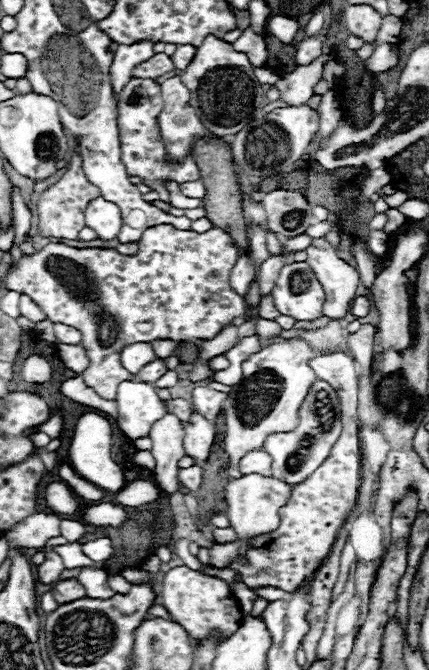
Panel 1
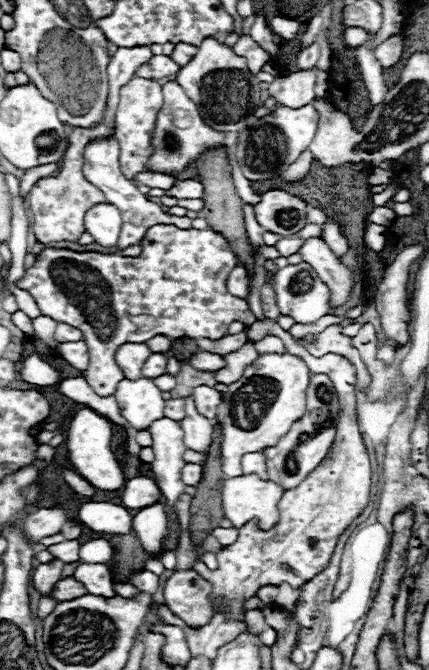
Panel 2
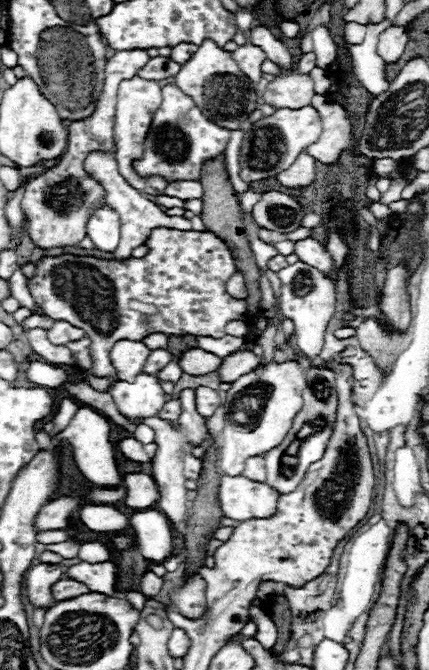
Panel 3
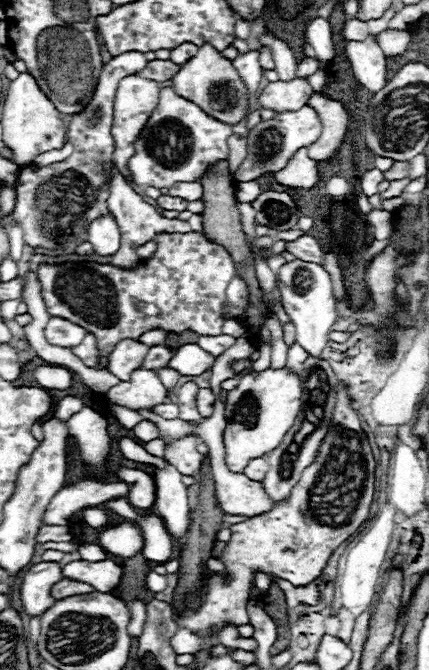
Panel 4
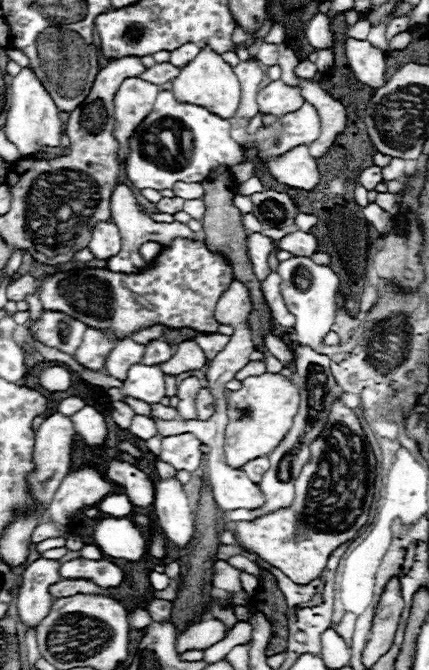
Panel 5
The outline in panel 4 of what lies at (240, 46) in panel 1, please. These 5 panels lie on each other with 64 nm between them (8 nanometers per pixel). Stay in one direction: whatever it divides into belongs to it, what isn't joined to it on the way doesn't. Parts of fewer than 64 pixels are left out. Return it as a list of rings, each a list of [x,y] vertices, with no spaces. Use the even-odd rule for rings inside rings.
[[[250,50],[246,54],[238,54],[234,60],[236,64],[236,70],[240,72],[240,78],[244,80],[244,84],[248,84],[248,90],[250,90],[250,104],[254,106],[258,100],[256,100],[256,88],[262,80],[262,66],[260,66],[260,52],[258,50]]]

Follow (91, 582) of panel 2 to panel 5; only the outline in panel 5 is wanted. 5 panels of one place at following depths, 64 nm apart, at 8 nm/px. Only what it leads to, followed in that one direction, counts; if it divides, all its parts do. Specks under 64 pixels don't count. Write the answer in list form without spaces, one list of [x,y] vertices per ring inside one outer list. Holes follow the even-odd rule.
[[[76,558],[60,566],[60,576],[68,576],[68,580],[92,580],[100,588],[114,588],[120,586],[124,572],[110,560]]]

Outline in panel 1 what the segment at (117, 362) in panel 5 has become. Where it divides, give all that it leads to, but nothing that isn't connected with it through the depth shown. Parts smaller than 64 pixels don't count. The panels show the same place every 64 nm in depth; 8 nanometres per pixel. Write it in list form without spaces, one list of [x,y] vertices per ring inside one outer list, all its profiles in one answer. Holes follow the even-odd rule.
[[[136,342],[136,344],[124,346],[124,350],[120,352],[122,366],[132,374],[138,374],[140,368],[150,364],[154,358],[156,358],[156,354],[154,354],[154,348],[150,342]]]

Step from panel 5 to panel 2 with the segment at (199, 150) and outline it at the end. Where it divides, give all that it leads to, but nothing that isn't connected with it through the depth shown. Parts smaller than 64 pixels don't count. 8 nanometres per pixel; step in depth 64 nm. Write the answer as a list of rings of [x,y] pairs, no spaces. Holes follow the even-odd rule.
[[[176,80],[166,82],[162,86],[162,94],[164,94],[164,106],[156,116],[156,128],[154,128],[154,136],[152,136],[152,146],[156,152],[152,154],[152,158],[148,162],[150,170],[166,172],[166,174],[182,172],[186,166],[194,164],[192,160],[196,160],[196,156],[200,152],[204,152],[204,148],[224,146],[224,134],[216,132],[204,124],[194,102],[186,96],[184,88]]]

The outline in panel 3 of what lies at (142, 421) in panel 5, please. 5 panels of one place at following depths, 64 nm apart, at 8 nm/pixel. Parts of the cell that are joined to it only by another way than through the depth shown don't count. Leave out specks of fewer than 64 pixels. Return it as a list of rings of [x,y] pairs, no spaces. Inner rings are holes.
[[[138,424],[134,438],[136,438],[140,444],[150,444],[150,442],[154,442],[154,432],[152,432],[152,428],[148,428],[146,424]]]

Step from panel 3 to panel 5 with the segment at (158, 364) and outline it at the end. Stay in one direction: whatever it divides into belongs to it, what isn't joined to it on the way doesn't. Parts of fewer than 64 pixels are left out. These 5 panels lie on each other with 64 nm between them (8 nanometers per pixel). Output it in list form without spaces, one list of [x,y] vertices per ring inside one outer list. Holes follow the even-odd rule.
[[[154,340],[150,344],[146,344],[146,352],[144,352],[144,364],[154,366],[154,364],[164,364],[174,356],[176,348],[166,344],[164,340]]]

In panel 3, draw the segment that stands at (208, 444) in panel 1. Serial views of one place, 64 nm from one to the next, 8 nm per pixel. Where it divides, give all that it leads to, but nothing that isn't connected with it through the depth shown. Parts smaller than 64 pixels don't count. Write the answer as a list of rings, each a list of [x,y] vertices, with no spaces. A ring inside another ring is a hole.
[[[182,390],[180,402],[182,402],[182,416],[180,416],[178,424],[184,428],[186,440],[192,446],[204,444],[208,440],[208,428],[206,428],[206,418],[200,416],[196,410],[194,390]]]

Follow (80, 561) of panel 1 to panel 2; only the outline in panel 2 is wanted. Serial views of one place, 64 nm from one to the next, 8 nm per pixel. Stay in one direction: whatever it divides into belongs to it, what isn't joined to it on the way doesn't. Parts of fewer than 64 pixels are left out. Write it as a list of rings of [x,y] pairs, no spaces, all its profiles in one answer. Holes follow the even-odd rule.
[[[66,540],[54,546],[48,546],[48,552],[64,562],[80,562],[80,542],[78,540]]]

